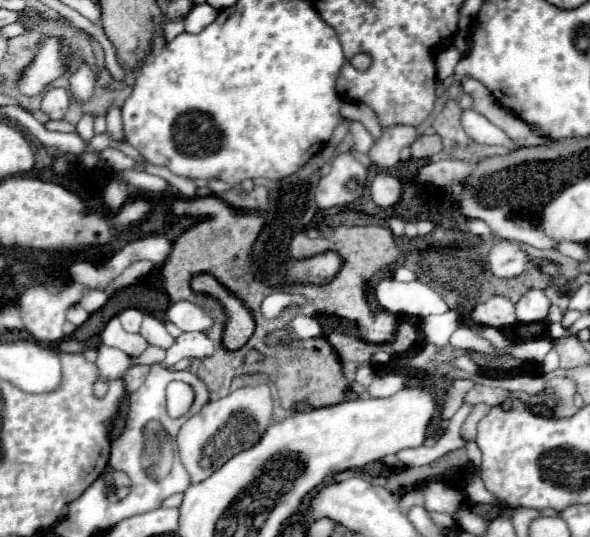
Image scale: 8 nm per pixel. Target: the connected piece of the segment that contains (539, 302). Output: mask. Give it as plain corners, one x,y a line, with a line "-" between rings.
531,289
517,301
517,321
519,323
543,321
547,317
549,305
551,303
549,303
549,299
545,297
543,291

